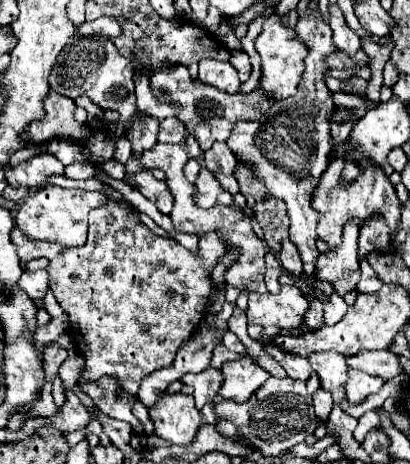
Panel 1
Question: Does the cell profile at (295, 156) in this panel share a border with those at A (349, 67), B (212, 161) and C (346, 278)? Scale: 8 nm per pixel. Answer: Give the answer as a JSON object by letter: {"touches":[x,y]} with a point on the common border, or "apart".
{"A":{"touches":[327,62]},"B":{"touches":[233,151]},"C":{"touches":[315,266]}}

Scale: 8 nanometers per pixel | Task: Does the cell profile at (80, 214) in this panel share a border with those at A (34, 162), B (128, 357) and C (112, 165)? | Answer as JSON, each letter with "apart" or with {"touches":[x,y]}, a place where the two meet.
{"A":{"touches":[38,190]},"B":{"touches":[58,243]},"C":"apart"}

